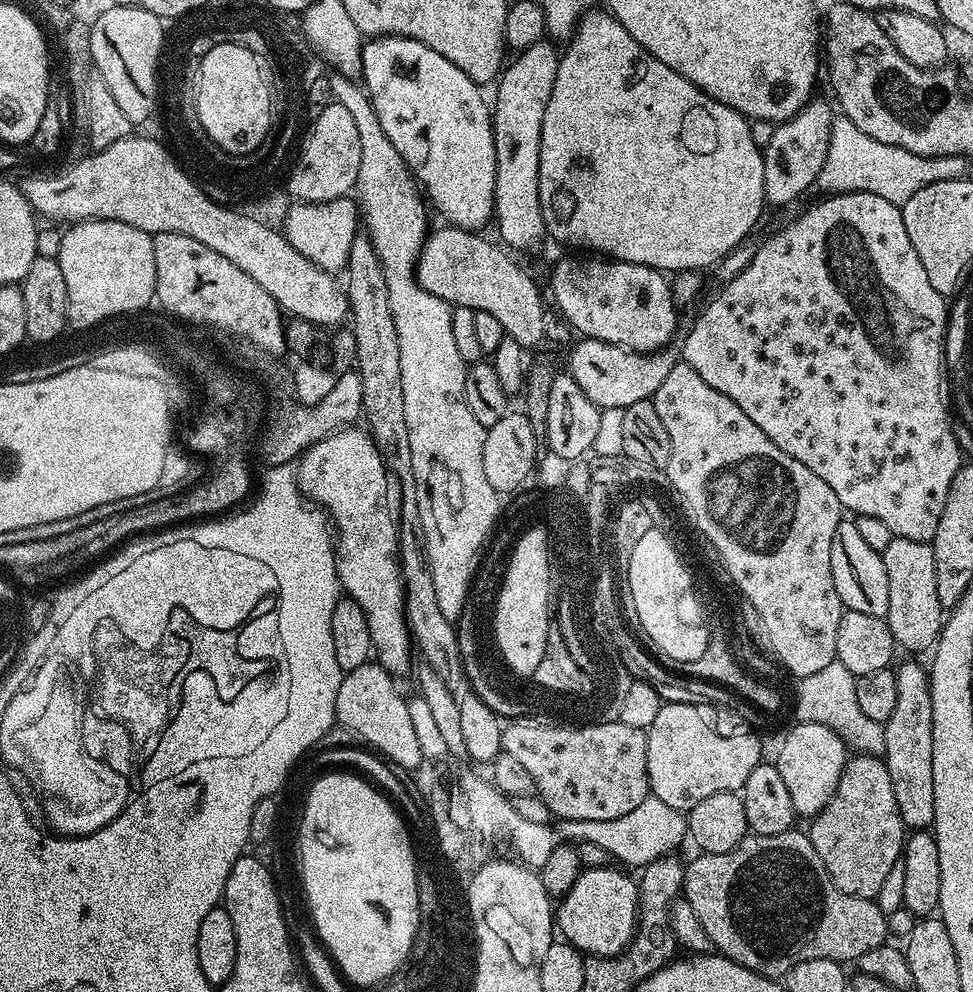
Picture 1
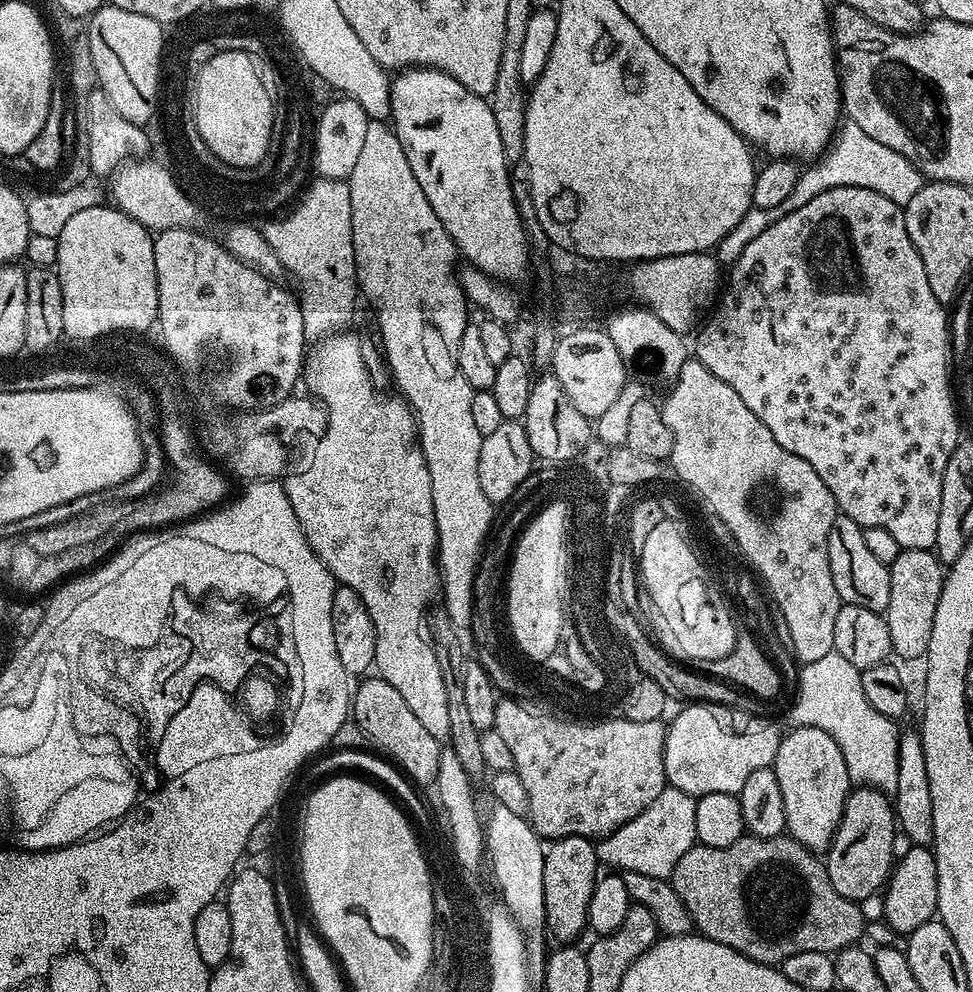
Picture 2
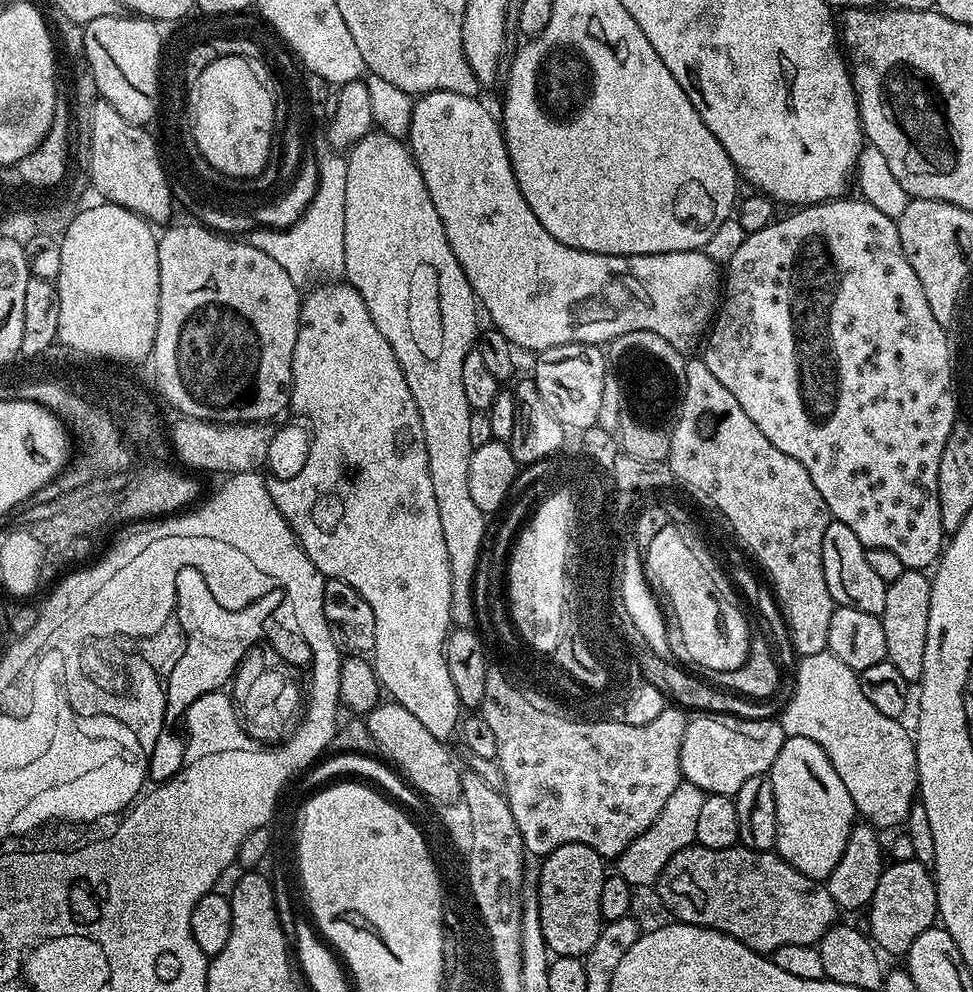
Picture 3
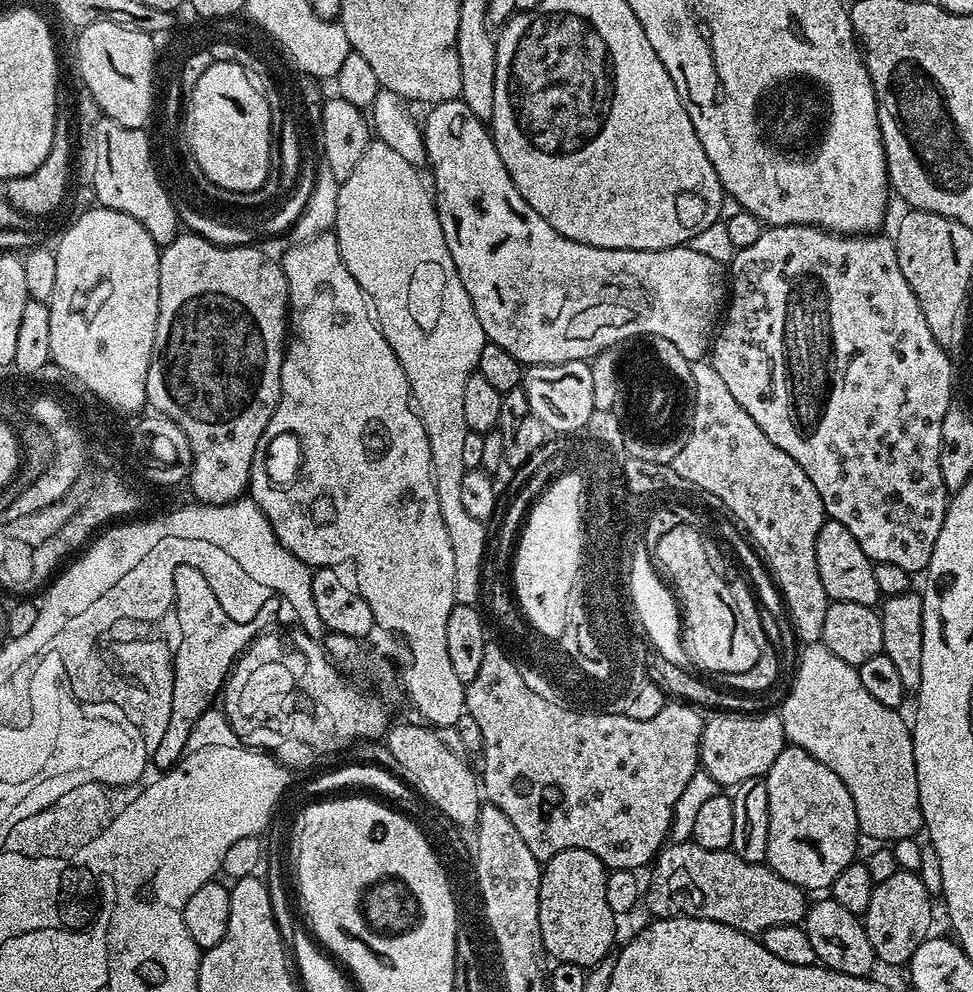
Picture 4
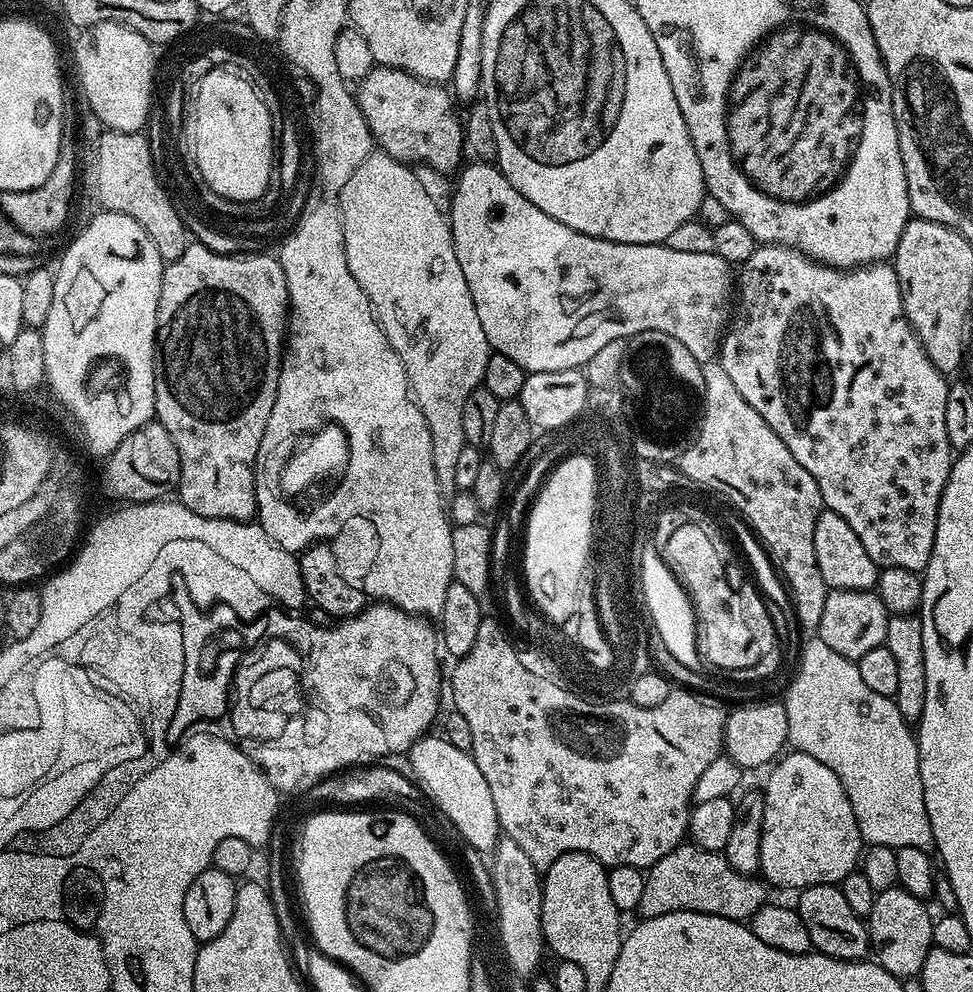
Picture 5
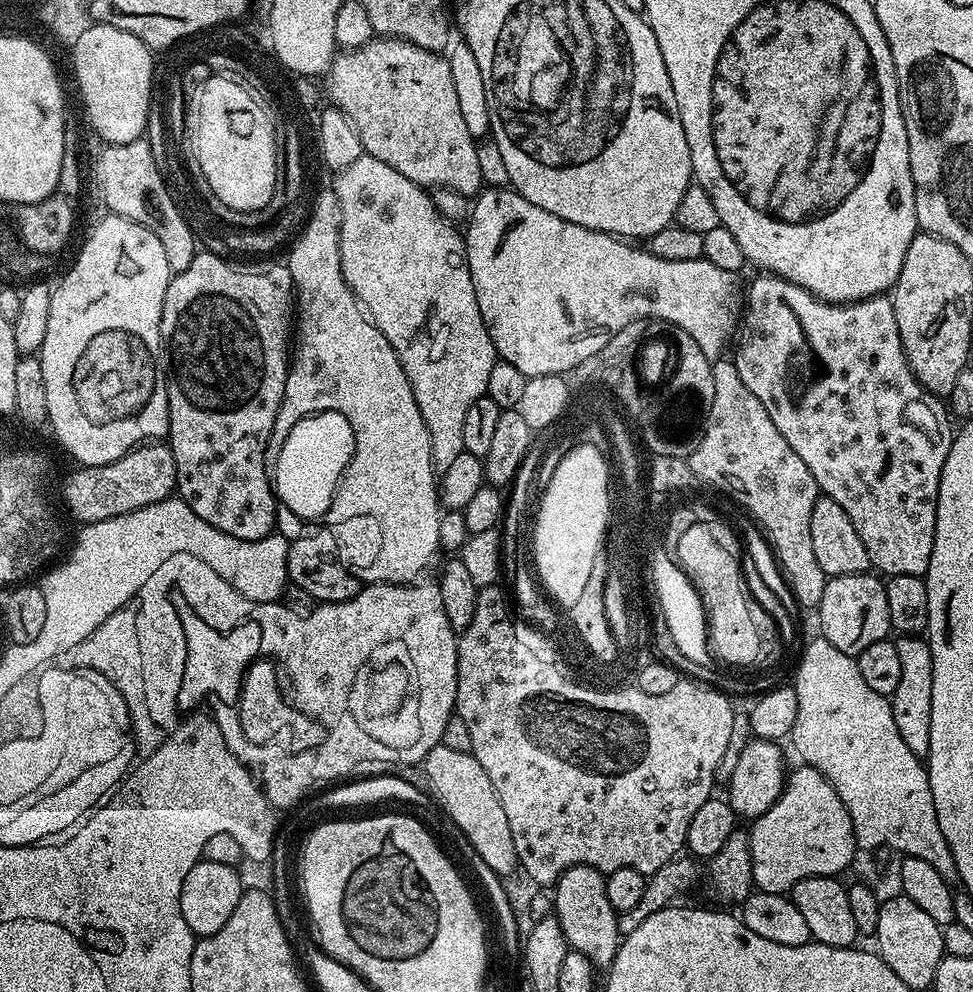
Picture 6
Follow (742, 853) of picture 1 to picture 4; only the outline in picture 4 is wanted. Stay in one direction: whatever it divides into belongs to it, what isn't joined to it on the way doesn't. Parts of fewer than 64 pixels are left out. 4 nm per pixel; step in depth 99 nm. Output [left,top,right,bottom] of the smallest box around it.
[646,842,810,934]

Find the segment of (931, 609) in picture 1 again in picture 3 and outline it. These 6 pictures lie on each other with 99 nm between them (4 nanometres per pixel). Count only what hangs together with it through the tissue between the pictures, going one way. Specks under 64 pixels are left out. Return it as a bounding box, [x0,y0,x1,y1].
[880,570,931,682]

